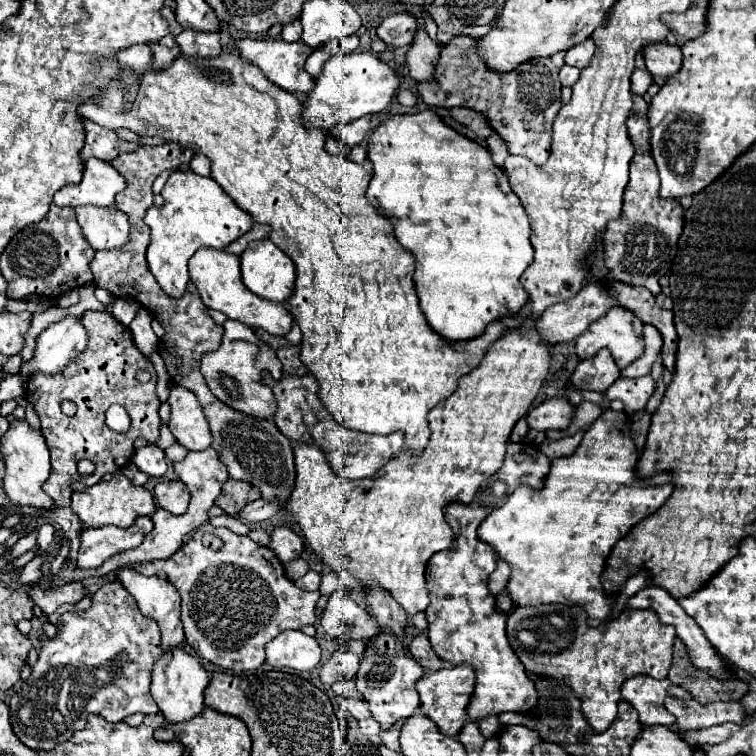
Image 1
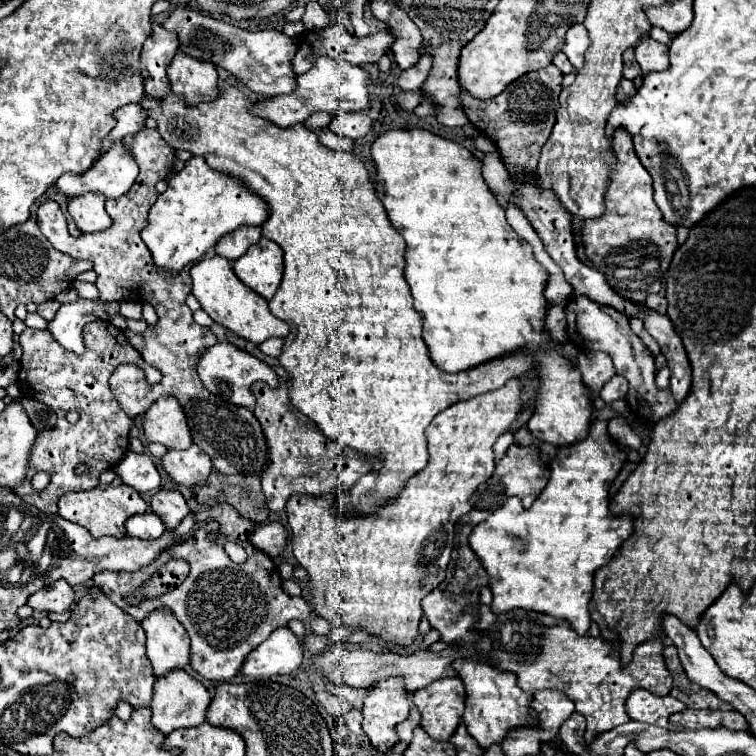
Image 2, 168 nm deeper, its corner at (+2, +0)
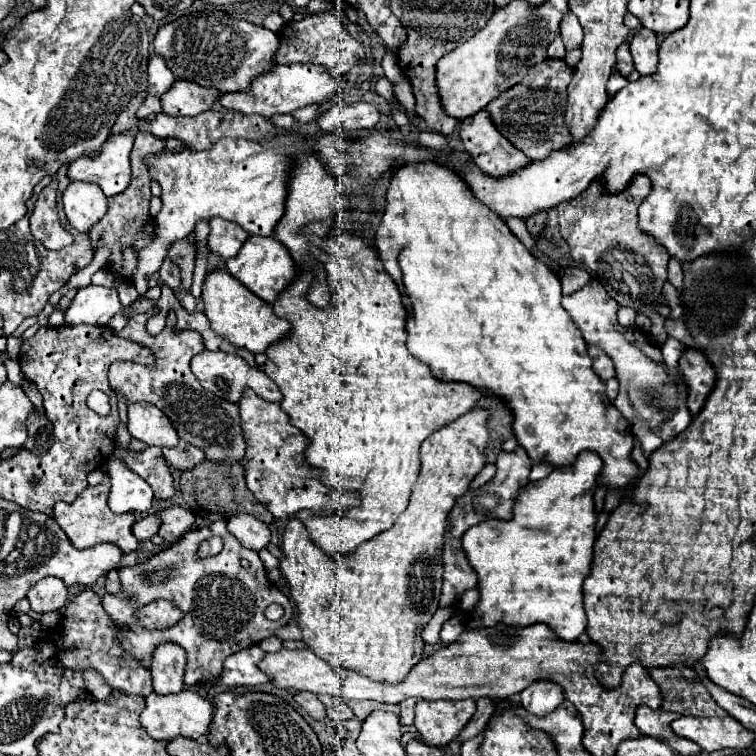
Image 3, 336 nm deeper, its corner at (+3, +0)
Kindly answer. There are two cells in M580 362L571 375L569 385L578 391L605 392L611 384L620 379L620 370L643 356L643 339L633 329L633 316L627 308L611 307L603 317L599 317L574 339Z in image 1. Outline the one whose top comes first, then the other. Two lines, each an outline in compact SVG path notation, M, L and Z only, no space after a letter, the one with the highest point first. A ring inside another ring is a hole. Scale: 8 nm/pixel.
M611 307L603 317L599 317L594 323L587 327L581 335L574 339L577 355L580 360L590 359L600 349L606 348L611 352L612 359L619 367L619 370L626 369L631 363L643 356L645 345L643 339L633 329L633 316L627 308Z
M600 349L590 359L580 360L571 375L569 385L578 391L605 392L611 384L620 379L620 370L612 359L611 352Z

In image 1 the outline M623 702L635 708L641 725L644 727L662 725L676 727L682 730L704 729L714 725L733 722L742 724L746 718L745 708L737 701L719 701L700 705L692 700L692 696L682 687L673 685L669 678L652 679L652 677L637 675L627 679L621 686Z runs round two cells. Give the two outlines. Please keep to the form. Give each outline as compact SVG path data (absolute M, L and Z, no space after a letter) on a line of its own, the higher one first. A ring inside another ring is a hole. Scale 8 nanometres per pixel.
M637 675L627 679L621 686L623 702L635 708L641 725L644 727L662 725L675 727L675 716L668 713L664 702L666 698L692 700L692 696L682 687L673 685L669 678L652 679L652 677Z
M666 698L664 706L668 713L675 716L675 727L682 730L704 729L728 722L742 724L746 718L745 708L737 701L719 701L700 705L700 703L695 702L695 700L688 700L688 702L685 702L685 700L677 698Z

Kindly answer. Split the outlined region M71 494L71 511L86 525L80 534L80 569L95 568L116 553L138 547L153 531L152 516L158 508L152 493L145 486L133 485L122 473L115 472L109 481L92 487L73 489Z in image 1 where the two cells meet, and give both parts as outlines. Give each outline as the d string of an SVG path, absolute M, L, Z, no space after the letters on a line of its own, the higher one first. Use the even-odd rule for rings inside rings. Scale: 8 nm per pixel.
M117 472L113 474L109 481L101 481L92 487L73 489L71 494L71 511L86 527L91 528L131 527L135 519L143 516L153 516L153 513L158 509L152 493L145 486L133 485L125 475Z
M152 516L138 517L131 527L86 527L80 534L78 566L92 569L111 558L112 555L134 549L153 531Z

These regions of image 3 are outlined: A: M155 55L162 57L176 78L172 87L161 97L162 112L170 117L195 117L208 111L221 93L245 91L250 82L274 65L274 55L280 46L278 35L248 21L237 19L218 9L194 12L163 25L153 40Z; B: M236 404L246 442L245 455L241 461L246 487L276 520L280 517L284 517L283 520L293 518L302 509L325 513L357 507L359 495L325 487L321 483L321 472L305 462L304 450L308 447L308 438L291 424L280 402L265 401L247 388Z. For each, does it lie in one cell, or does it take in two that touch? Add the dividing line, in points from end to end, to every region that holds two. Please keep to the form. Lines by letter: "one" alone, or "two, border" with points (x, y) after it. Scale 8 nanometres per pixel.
A: two, border (176, 80), (190, 80), (202, 86), (215, 88), (220, 94)
B: one

